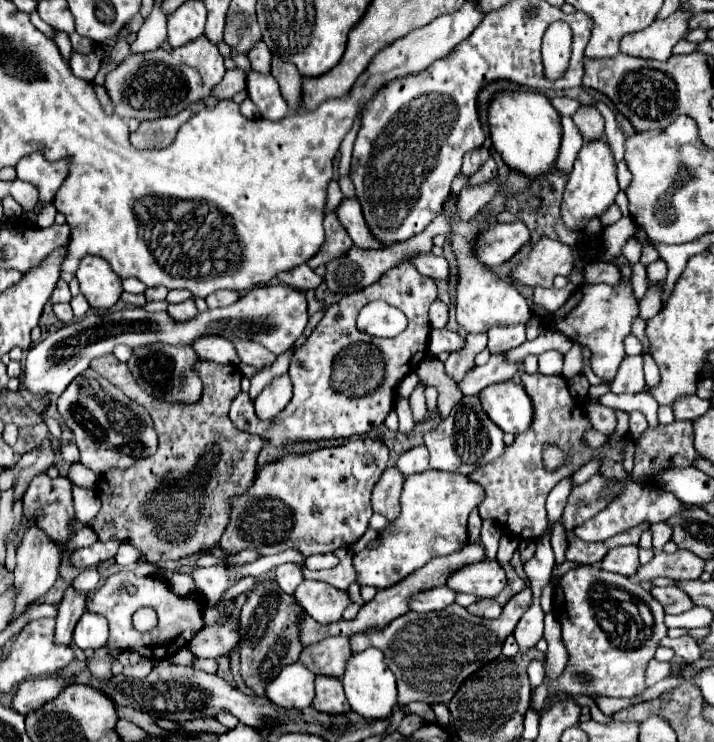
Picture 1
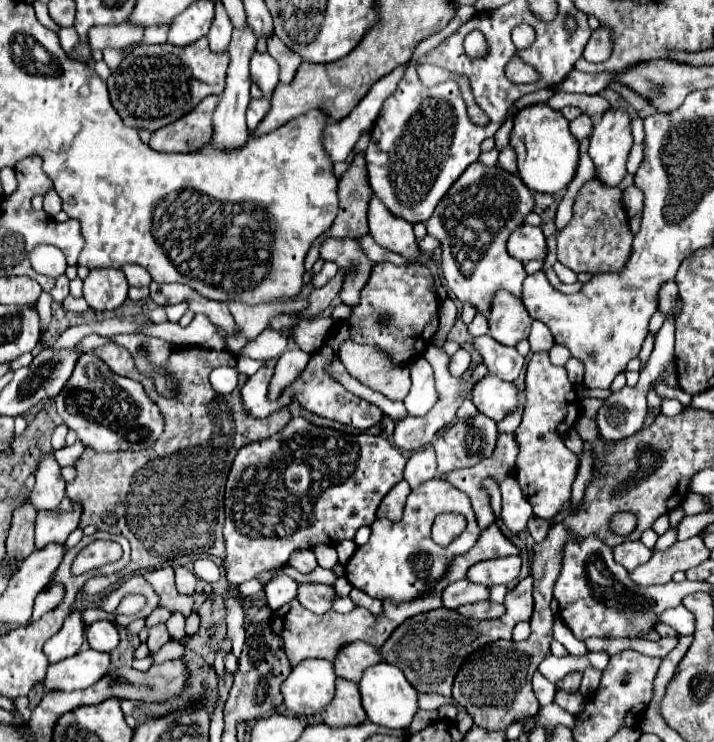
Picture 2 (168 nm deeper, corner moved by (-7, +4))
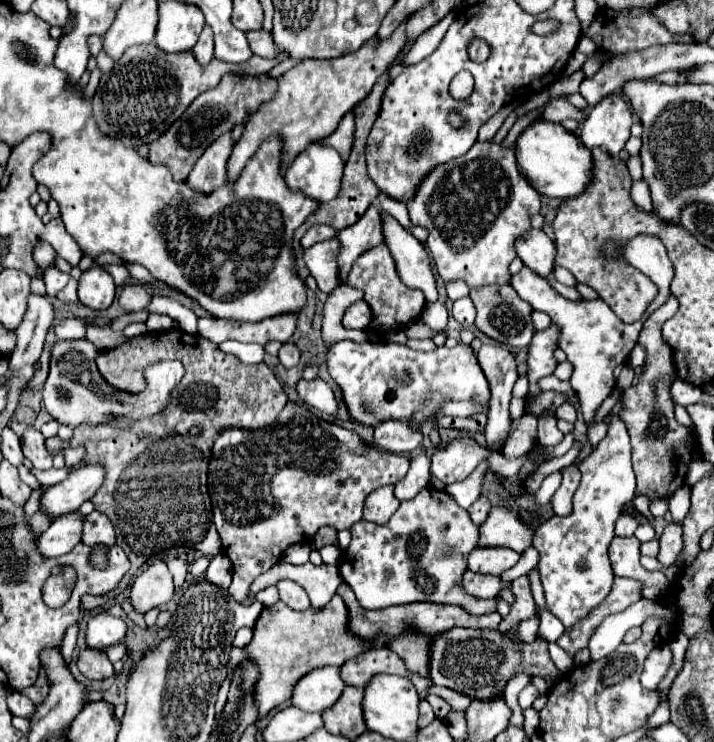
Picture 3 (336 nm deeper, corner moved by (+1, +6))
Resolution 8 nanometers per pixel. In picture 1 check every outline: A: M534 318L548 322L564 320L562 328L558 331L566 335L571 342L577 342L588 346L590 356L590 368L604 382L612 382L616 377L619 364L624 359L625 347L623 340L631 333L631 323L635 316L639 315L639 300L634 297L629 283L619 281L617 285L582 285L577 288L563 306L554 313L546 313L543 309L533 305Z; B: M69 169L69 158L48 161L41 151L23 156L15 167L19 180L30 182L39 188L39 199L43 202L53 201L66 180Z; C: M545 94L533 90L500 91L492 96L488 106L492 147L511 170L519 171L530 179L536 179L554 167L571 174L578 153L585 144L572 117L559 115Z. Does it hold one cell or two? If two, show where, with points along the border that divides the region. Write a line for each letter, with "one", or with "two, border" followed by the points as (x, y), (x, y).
A: one
B: one
C: two, border (561, 116), (561, 136), (555, 166)

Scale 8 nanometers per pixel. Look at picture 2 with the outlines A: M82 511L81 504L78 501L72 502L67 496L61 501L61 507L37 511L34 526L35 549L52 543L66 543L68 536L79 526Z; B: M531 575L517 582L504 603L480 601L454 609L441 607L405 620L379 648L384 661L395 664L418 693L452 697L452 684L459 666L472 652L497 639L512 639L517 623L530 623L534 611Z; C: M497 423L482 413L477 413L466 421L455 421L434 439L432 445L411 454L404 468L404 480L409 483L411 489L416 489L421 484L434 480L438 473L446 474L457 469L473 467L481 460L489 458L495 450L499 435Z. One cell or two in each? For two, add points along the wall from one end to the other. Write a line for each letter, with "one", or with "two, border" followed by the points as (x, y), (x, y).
A: one
B: two, border (504, 603), (505, 611), (499, 617), (492, 619), (466, 617), (453, 609)
C: two, border (432, 444), (435, 458), (438, 472)

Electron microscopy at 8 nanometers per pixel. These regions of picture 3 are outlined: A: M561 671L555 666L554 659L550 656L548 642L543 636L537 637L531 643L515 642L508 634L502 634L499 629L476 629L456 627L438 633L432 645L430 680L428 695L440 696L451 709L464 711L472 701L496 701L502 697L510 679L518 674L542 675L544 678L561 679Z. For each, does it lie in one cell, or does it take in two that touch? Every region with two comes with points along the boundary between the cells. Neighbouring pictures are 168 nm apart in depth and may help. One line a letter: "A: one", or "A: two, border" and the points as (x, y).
A: two, border (432, 683), (454, 689), (467, 695), (472, 700)

